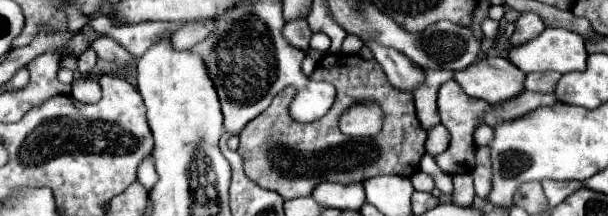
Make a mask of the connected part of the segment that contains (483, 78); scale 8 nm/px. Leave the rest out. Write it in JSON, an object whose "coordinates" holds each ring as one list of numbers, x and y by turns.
{"coordinates":[[488,57,472,63,468,69,456,71,454,79,468,95,492,105,518,97,524,91,522,71,504,57]]}

